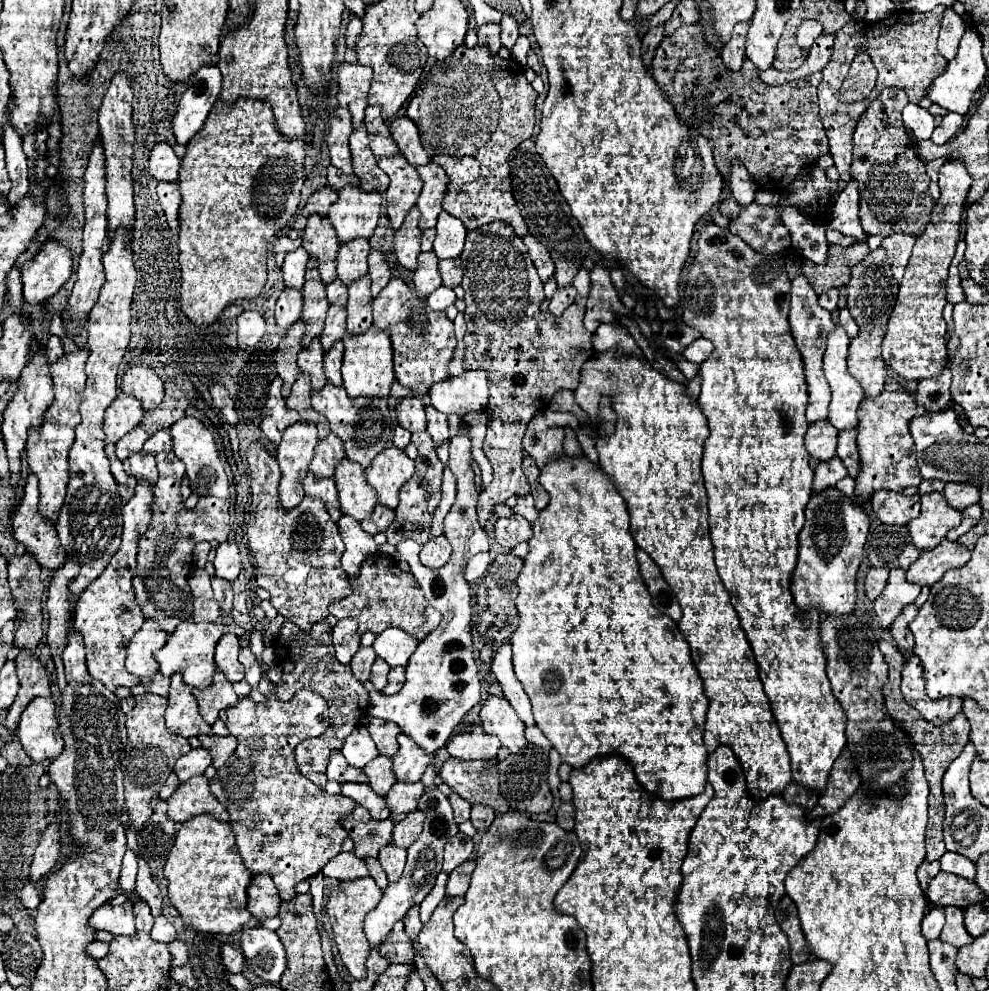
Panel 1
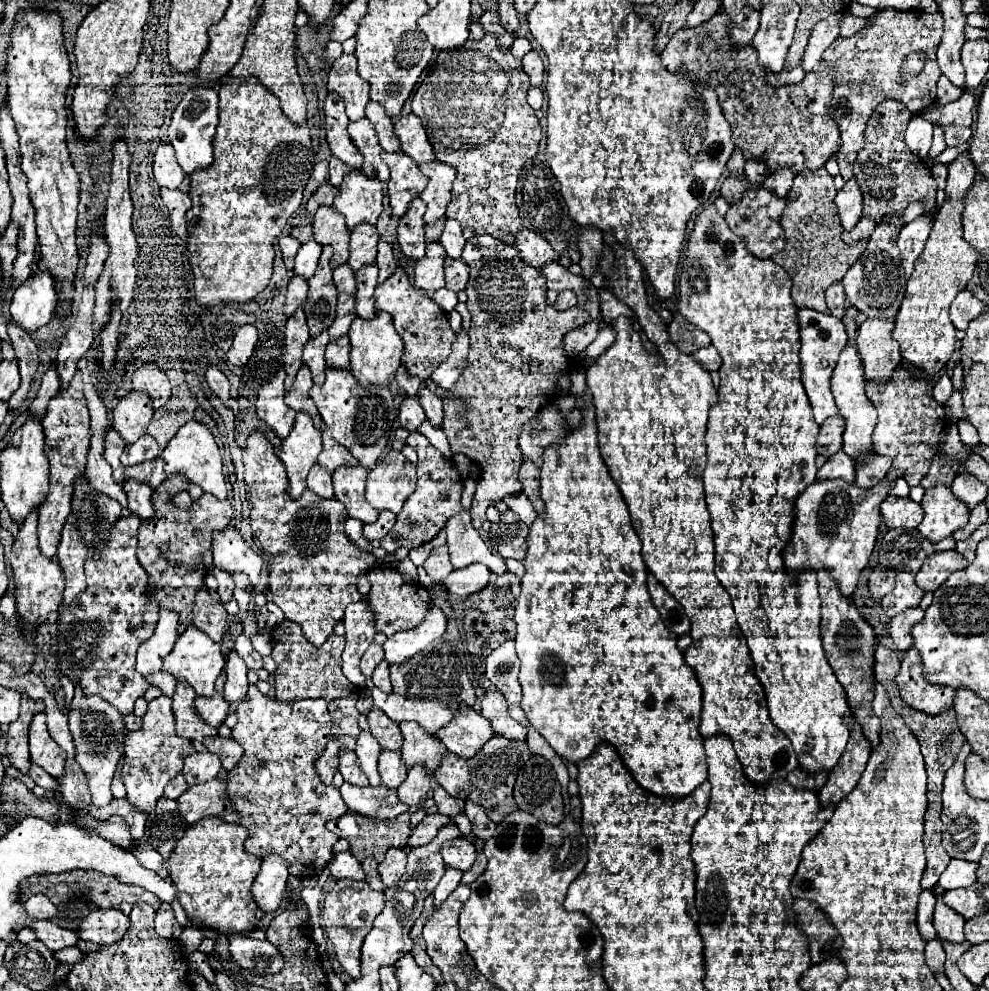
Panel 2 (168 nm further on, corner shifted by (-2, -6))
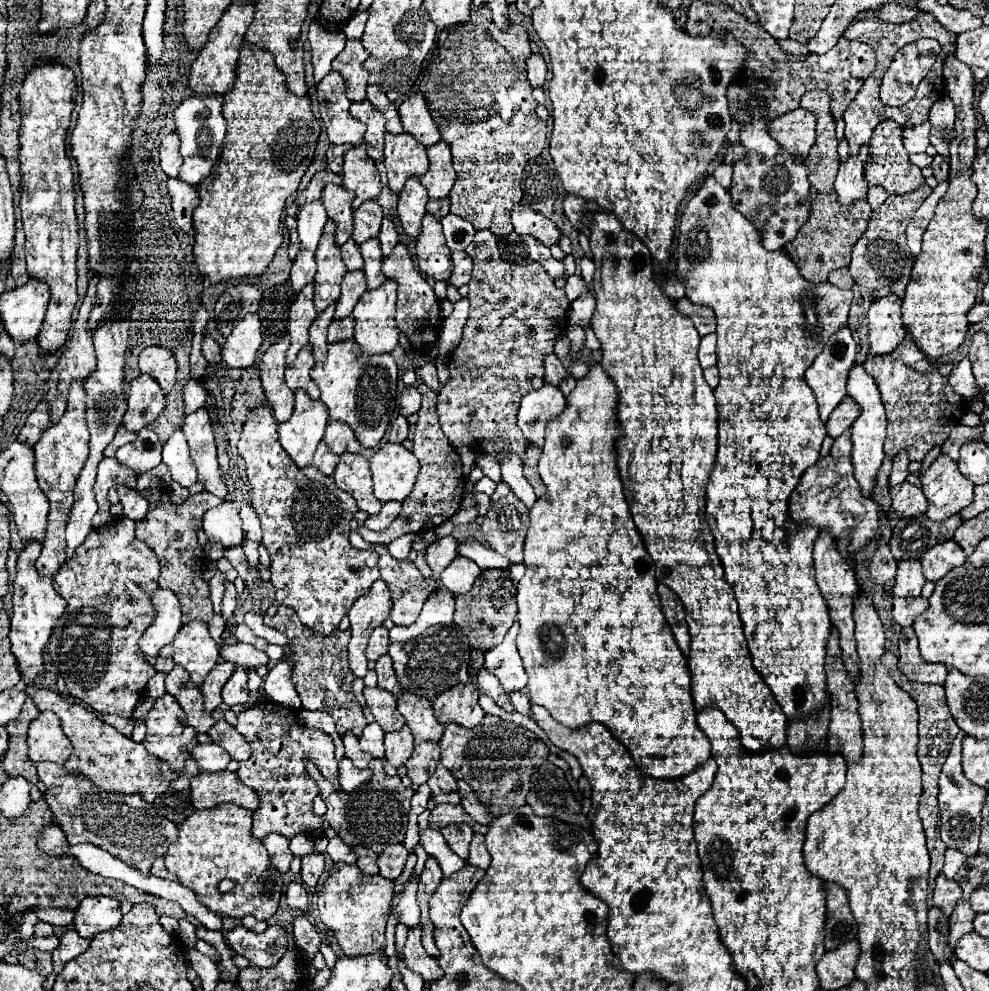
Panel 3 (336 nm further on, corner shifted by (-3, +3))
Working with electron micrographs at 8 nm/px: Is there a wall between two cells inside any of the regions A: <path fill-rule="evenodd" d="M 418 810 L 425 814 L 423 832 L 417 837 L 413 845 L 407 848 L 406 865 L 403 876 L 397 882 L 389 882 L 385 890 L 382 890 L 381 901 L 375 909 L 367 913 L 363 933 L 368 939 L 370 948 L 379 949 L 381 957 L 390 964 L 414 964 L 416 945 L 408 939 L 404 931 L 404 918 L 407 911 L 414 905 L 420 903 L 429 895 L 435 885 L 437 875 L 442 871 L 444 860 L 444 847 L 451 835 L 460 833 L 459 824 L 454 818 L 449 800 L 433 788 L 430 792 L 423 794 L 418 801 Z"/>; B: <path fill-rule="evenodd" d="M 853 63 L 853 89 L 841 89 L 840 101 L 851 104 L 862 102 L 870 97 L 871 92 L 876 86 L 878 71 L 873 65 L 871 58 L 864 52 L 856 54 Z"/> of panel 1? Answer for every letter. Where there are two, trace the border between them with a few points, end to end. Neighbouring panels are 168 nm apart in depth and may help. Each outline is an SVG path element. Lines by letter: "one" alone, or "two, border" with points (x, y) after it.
A: two, border (403, 920), (400, 919), (392, 927), (391, 932), (379, 948)
B: one

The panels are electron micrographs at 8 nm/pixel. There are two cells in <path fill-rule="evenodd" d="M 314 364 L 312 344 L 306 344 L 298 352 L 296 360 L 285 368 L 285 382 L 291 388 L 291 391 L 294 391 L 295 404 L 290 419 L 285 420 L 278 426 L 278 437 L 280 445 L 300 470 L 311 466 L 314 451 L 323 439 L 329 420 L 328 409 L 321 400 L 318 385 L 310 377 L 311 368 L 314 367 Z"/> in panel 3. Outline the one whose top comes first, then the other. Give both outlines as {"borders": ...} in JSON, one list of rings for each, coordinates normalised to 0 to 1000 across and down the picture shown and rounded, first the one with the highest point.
{"borders":[[[[315,347],[307,348],[300,357],[299,363],[288,371],[288,385],[294,395],[307,394],[317,404],[325,403],[325,396],[313,380],[314,371],[317,370],[319,361]]],[[[307,394],[297,395],[295,420],[281,430],[283,449],[303,474],[314,470],[317,455],[326,445],[333,417],[325,403],[317,404]]]]}

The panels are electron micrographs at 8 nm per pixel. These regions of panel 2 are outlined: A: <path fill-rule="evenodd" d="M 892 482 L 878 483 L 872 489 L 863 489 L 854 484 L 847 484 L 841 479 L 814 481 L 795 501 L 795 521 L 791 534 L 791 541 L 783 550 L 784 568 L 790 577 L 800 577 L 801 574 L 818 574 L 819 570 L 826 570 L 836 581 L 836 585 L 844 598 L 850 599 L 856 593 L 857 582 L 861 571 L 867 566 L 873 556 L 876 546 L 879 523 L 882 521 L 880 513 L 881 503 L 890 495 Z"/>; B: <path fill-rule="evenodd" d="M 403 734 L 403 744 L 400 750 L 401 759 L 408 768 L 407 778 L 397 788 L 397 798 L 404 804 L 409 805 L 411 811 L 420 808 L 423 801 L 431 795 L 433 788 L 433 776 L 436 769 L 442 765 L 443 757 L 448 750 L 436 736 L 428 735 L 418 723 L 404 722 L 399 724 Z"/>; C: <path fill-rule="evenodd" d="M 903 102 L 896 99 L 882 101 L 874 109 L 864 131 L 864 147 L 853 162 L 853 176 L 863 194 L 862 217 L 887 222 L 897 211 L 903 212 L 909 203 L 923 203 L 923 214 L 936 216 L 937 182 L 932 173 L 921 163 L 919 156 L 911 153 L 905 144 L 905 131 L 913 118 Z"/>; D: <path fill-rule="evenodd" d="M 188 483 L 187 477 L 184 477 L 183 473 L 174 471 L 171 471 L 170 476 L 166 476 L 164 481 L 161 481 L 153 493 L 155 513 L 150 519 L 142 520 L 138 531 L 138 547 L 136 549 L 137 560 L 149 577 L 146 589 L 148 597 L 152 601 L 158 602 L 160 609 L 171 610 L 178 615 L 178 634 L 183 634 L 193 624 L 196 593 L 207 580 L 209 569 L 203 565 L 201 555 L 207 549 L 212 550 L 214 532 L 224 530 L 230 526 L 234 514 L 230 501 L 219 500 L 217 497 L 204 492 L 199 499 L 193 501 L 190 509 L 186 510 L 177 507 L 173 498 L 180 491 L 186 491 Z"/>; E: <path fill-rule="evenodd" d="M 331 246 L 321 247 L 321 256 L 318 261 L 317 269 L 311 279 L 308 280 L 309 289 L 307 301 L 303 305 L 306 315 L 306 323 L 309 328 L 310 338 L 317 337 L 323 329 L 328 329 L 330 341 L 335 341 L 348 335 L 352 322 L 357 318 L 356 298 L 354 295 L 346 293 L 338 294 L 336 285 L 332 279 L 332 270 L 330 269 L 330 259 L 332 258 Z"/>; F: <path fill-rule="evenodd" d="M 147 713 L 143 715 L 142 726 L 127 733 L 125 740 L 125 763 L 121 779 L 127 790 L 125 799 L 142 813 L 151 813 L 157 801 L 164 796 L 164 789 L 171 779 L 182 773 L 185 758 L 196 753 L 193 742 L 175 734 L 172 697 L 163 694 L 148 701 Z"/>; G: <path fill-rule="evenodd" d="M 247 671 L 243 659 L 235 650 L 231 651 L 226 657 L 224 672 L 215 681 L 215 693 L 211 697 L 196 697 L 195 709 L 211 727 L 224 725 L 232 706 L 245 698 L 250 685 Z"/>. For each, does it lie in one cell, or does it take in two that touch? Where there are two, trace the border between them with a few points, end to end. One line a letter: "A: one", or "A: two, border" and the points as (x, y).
A: one
B: two, border (408, 768), (419, 764), (432, 777)
C: one
D: one
E: two, border (338, 294), (334, 308), (335, 316), (328, 328)
F: one
G: two, border (224, 672), (223, 696), (232, 705)

